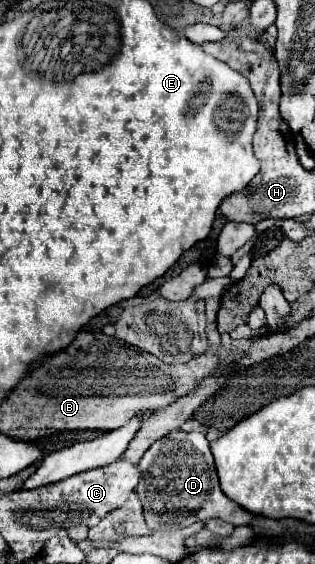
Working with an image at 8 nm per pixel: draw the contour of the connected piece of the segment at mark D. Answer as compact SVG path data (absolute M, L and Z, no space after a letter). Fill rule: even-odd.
M173 431L149 447L149 481L137 485L139 501L149 503L153 511L199 511L201 519L223 519L231 525L249 525L255 515L243 511L237 503L223 495L209 449L203 433Z

